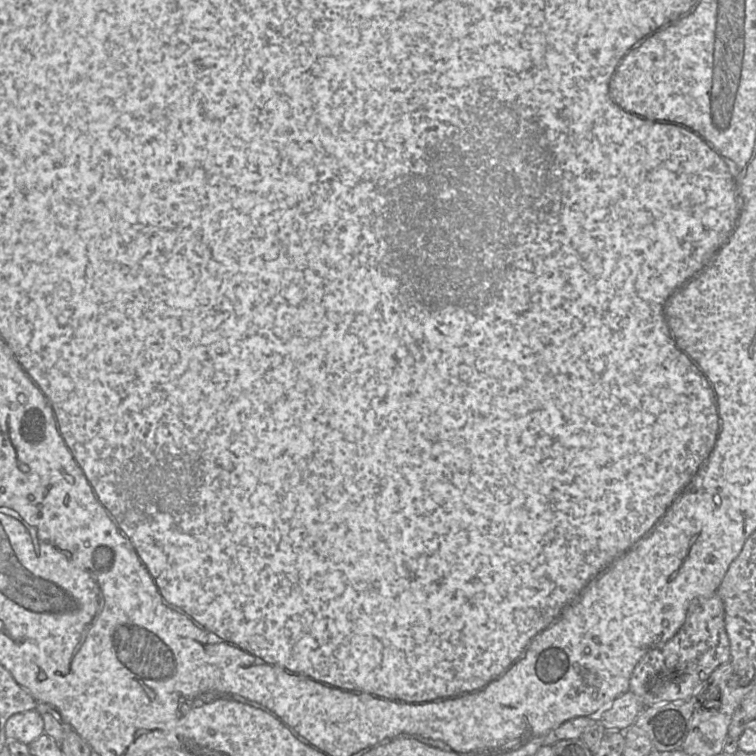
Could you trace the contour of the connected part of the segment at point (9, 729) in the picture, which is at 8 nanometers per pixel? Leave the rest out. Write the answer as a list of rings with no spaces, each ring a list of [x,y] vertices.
[[[36,710],[12,715],[5,724],[8,739],[30,744],[44,733],[44,721]]]

